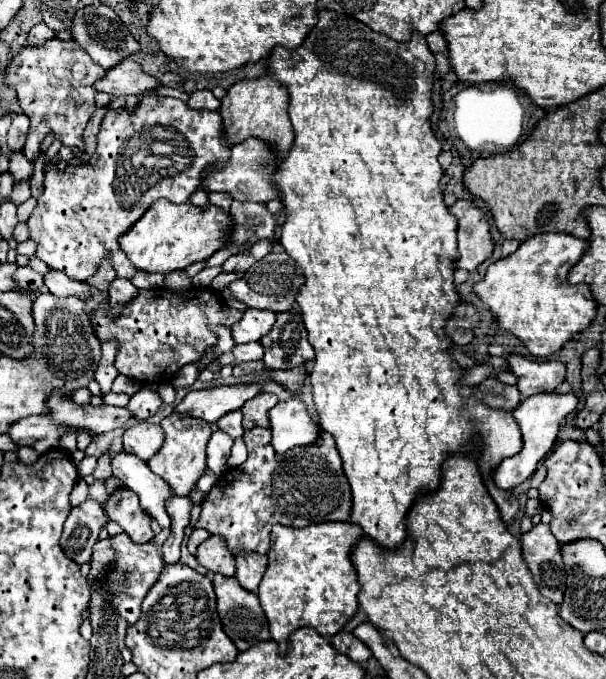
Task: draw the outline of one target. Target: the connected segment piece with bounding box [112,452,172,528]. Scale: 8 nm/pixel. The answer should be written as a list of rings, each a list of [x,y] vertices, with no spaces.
[[[128,452],[112,456],[112,474],[140,496],[140,506],[148,510],[162,528],[170,528],[170,518],[164,504],[168,496],[172,496],[172,490],[148,468],[142,458]]]

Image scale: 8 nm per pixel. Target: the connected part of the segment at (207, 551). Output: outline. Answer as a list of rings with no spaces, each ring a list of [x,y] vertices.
[[[210,536],[206,542],[198,546],[196,560],[212,572],[220,572],[224,576],[234,576],[236,560],[234,554],[228,552],[228,546],[222,536]]]

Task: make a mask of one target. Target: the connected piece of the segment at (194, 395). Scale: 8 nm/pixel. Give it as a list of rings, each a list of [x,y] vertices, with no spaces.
[[[252,382],[188,392],[186,398],[176,406],[176,412],[190,412],[190,416],[196,416],[200,420],[216,422],[220,416],[242,408],[242,404],[260,394],[260,390],[262,386],[258,382]]]

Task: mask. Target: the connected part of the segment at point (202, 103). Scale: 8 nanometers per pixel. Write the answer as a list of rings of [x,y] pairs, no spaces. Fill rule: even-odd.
[[[196,90],[196,92],[190,96],[188,106],[206,108],[206,110],[218,110],[218,108],[220,108],[220,100],[214,98],[214,94],[212,94],[210,90]]]

